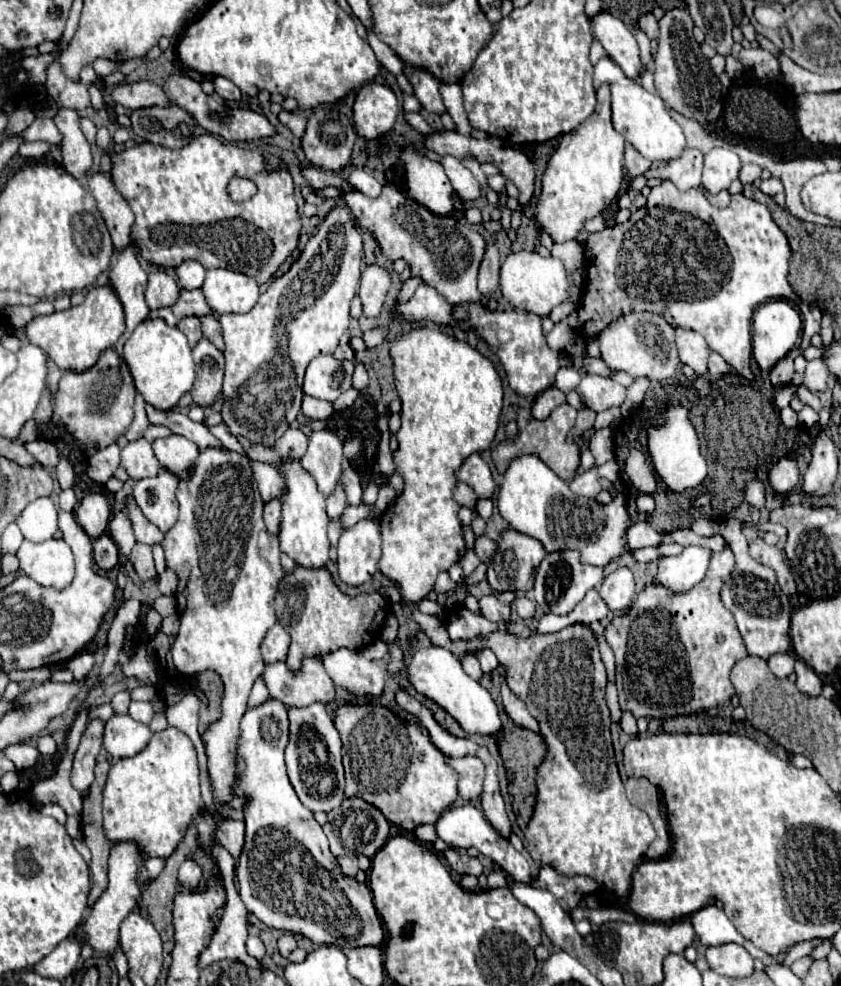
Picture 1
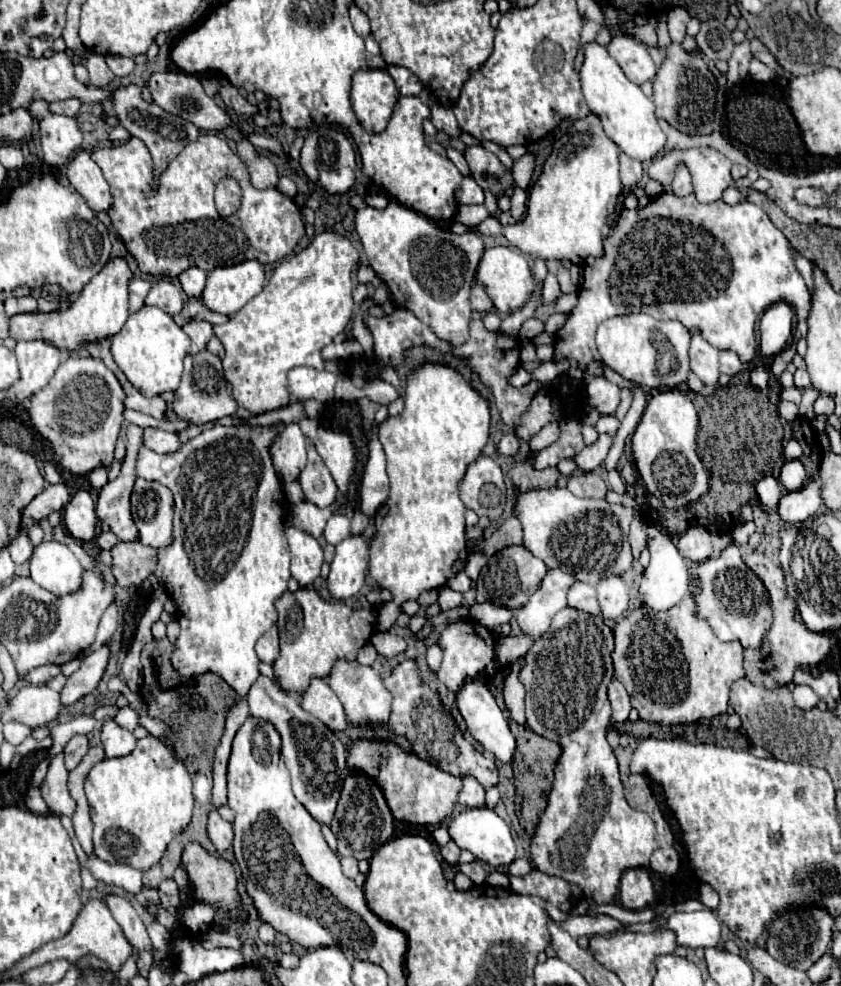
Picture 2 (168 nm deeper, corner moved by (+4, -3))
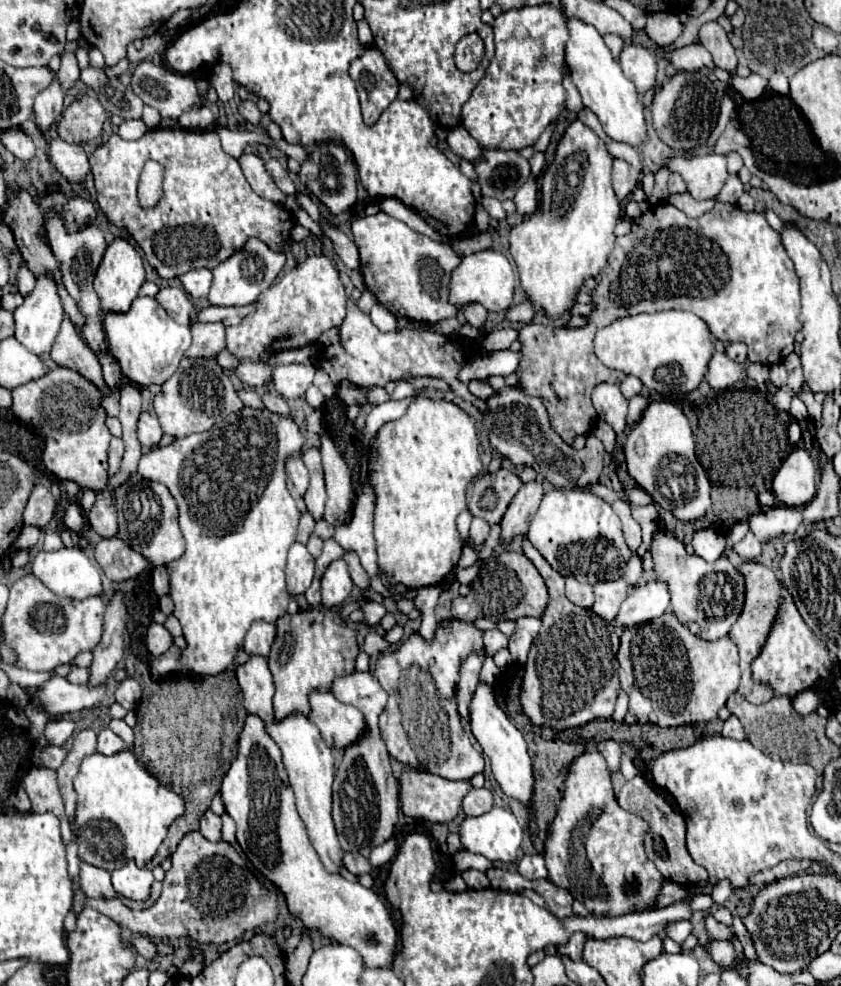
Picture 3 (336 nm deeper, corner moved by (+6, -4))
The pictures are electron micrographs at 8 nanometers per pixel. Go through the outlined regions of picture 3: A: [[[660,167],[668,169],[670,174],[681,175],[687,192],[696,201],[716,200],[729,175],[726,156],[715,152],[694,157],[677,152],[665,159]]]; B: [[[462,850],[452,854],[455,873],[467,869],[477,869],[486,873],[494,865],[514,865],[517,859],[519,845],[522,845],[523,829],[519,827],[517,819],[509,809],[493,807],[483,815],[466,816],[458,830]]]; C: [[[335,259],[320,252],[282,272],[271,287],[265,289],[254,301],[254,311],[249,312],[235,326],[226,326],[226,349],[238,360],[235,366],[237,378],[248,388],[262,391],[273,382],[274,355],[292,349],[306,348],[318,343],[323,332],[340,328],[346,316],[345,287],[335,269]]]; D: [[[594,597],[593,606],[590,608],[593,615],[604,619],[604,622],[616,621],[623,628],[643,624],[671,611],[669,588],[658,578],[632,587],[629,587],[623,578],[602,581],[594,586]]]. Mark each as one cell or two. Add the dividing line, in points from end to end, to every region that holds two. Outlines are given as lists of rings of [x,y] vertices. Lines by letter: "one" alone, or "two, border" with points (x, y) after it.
A: one
B: two, border (462, 849), (481, 854), (494, 864)
C: one
D: two, border (629, 587), (621, 604), (614, 620)

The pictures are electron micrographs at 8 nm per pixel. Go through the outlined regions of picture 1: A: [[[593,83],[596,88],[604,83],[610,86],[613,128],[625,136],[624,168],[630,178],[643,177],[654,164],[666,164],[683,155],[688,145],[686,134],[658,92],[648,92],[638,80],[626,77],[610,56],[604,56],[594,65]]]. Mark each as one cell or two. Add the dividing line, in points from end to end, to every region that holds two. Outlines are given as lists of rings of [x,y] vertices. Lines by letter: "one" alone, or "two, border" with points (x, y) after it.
A: two, border (626, 142), (630, 142), (653, 164)

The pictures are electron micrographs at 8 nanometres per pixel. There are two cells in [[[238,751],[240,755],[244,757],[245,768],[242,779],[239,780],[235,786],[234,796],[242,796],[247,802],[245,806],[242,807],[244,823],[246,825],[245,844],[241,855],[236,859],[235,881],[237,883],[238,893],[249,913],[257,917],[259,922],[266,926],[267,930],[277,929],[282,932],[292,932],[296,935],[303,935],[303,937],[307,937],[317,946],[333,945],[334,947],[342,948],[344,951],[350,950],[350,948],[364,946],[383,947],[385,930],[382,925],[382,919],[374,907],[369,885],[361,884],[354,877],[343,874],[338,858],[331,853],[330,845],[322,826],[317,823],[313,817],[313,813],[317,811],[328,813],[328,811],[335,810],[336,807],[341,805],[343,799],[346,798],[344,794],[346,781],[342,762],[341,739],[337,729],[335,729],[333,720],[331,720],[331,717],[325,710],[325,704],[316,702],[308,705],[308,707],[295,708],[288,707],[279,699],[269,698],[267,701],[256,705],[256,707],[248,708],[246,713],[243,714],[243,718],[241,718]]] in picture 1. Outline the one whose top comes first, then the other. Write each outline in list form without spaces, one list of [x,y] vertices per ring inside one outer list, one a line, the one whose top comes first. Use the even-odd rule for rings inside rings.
[[[269,698],[256,707],[250,707],[241,718],[238,751],[244,757],[245,768],[242,779],[235,786],[234,796],[242,796],[247,802],[242,807],[246,825],[245,844],[236,859],[238,893],[249,913],[257,917],[267,930],[292,932],[307,937],[317,946],[333,945],[344,951],[364,946],[383,947],[385,930],[374,907],[369,885],[343,874],[338,858],[331,853],[322,826],[299,801],[289,782],[284,761],[284,752],[289,744],[289,726],[288,706],[279,699]]]
[[[316,702],[303,708],[288,707],[288,717],[290,737],[284,752],[284,761],[295,794],[312,813],[335,810],[346,798],[346,781],[340,735],[325,710],[325,704]]]

